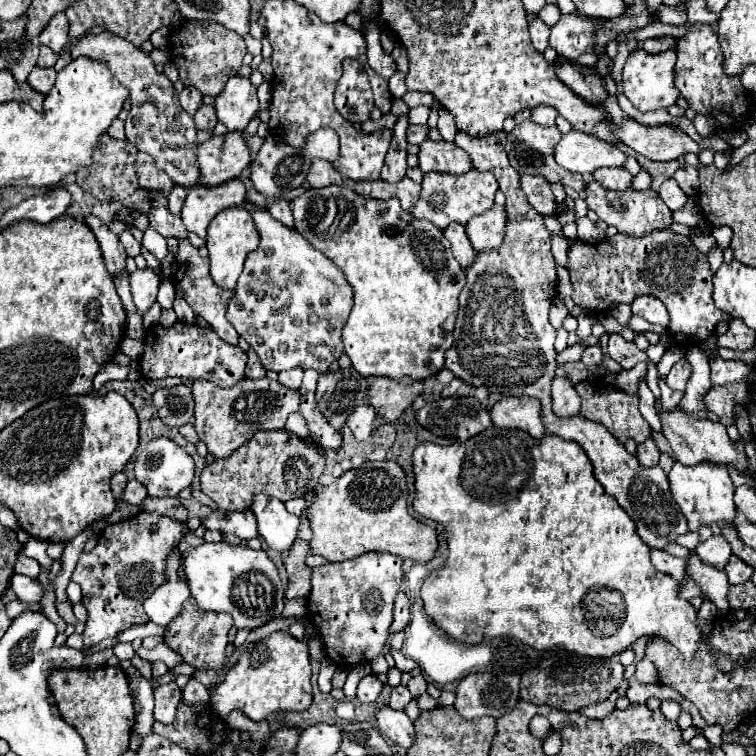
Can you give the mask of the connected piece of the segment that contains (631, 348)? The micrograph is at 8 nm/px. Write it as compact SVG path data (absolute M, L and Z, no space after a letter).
M612 333L612 335L610 335L608 355L610 355L616 363L620 363L622 369L632 369L638 361L648 361L646 351L640 351L634 343L624 341L618 333Z

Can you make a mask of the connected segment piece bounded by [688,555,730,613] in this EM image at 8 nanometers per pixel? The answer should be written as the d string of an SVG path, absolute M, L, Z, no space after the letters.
M690 555L688 557L688 573L700 585L704 597L708 597L718 607L718 611L724 611L724 613L730 611L730 605L728 605L730 581L724 571L702 563L696 555Z

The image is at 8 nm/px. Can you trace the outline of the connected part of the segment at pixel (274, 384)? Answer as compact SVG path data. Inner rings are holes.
M270 377L244 379L228 389L214 387L210 381L192 381L192 395L196 401L196 433L214 457L228 457L260 429L284 429L288 415L300 409L302 397L300 391L288 389Z

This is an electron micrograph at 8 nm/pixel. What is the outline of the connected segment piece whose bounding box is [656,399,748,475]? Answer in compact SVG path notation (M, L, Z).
M656 399L656 409L660 413L660 419L664 421L664 437L668 439L672 451L674 451L674 457L684 463L684 465L696 465L700 461L712 461L712 463L732 463L736 465L738 473L742 475L748 475L748 457L744 453L738 453L726 433L726 427L722 423L714 423L710 419L704 419L704 421L696 421L692 417L688 417L688 413L680 413L678 407L674 409L664 409L662 407L662 401Z

